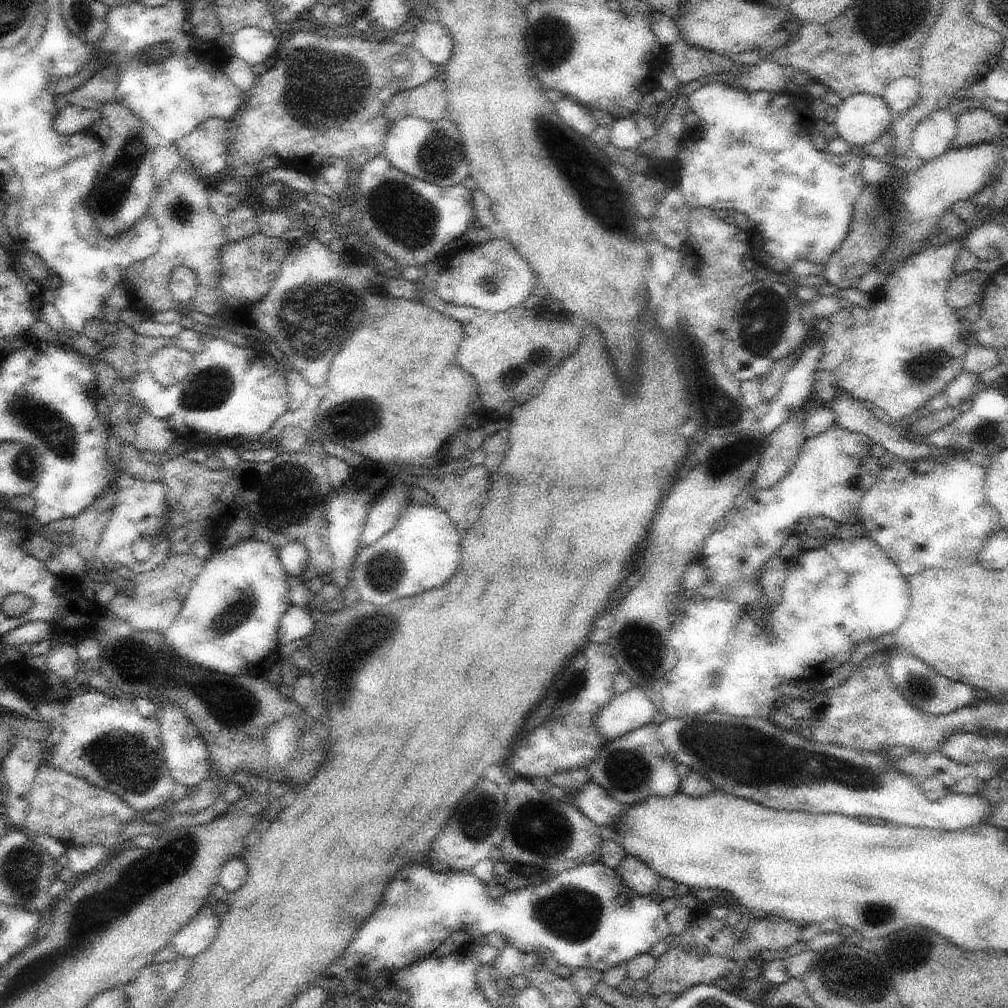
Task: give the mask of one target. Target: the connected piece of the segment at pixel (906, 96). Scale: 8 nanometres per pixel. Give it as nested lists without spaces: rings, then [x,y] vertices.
[[[901,77],[887,87],[881,98],[888,104],[893,122],[917,104],[920,92],[921,85],[916,77]]]

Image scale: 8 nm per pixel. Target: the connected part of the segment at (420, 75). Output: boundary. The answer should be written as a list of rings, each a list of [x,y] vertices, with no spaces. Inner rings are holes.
[[[316,29],[316,34],[312,32],[296,32],[292,38],[288,40],[280,40],[280,46],[276,48],[276,54],[269,64],[274,64],[266,74],[258,78],[258,84],[256,88],[250,93],[252,98],[246,100],[244,104],[244,112],[240,116],[239,120],[242,120],[239,124],[242,124],[238,130],[236,130],[236,140],[234,140],[234,152],[240,155],[240,158],[247,164],[254,164],[257,167],[260,165],[264,156],[276,155],[281,161],[282,168],[291,168],[294,171],[300,171],[310,175],[314,178],[320,175],[320,166],[323,165],[327,157],[341,157],[344,160],[349,160],[354,169],[362,169],[370,160],[384,155],[385,141],[387,138],[388,128],[390,124],[387,120],[386,108],[390,103],[390,100],[394,97],[394,94],[399,93],[405,89],[414,89],[419,85],[429,82],[431,79],[444,76],[442,68],[436,67],[432,62],[429,62],[413,45],[402,46],[402,44],[394,43],[390,39],[382,40],[364,40],[364,38],[358,38],[358,36],[341,37],[341,38],[329,38],[328,36],[320,36]],[[396,56],[406,56],[412,60],[412,68],[410,74],[402,80],[398,78],[394,72],[392,72],[392,62],[396,60]]]

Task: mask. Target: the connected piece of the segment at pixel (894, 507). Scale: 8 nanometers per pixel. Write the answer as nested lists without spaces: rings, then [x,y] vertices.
[[[955,452],[944,459],[921,459],[912,463],[890,456],[883,462],[878,481],[862,500],[859,521],[864,524],[868,538],[894,560],[904,576],[912,576],[934,566],[971,566],[979,561],[979,553],[986,542],[1002,529],[997,511],[986,499],[985,483],[985,467],[971,462],[968,454]]]

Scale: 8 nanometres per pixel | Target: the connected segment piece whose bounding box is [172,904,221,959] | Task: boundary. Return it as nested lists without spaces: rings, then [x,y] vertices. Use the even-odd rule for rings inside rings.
[[[205,906],[176,934],[172,944],[176,953],[190,959],[202,954],[216,938],[221,924],[214,906]]]

